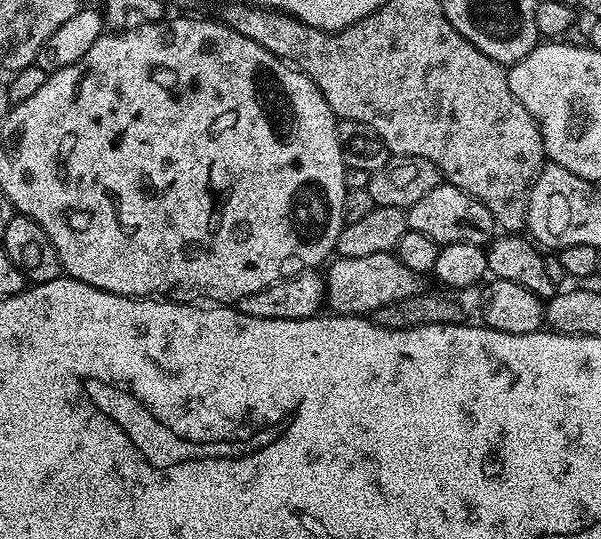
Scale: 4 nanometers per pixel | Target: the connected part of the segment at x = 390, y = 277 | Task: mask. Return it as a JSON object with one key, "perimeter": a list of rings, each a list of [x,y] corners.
{"perimeter":[[[390,252],[370,254],[366,258],[341,256],[333,259],[327,268],[328,272],[324,276],[326,304],[338,316],[367,317],[382,306],[402,302],[402,298],[419,296],[422,291],[422,277],[414,274],[414,270],[402,266],[399,258]]]}

